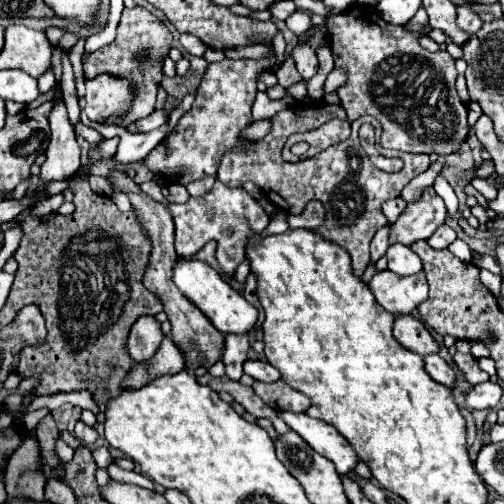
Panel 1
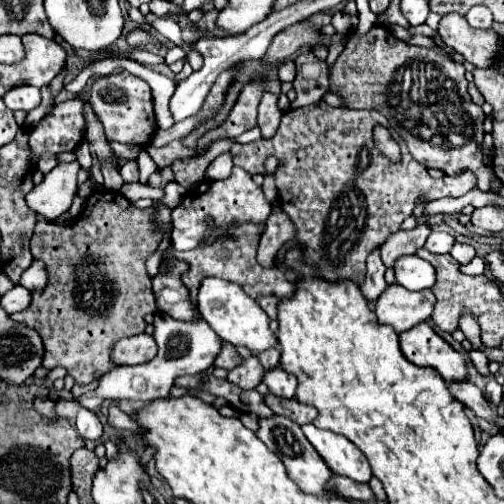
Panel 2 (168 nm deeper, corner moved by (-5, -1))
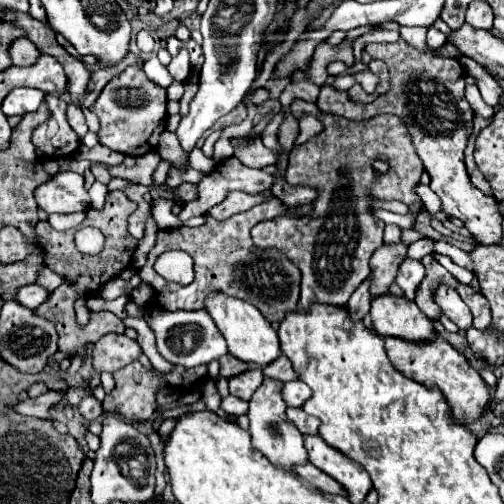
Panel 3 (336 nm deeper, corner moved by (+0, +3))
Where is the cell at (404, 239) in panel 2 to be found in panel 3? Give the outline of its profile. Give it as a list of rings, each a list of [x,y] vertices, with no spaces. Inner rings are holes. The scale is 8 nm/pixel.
[[[382,244],[370,258],[372,270],[372,296],[380,296],[388,292],[388,286],[394,282],[400,262],[406,258],[408,244]]]

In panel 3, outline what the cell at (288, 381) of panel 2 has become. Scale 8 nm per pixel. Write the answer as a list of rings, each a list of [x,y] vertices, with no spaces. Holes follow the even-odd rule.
[[[292,380],[292,382],[284,382],[282,386],[282,398],[288,406],[294,406],[294,408],[300,408],[304,404],[304,400],[308,400],[312,394],[312,390],[300,382],[300,380]]]

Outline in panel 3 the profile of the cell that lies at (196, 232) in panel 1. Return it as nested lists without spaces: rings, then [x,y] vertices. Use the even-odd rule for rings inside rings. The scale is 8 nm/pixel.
[[[228,158],[220,162],[206,178],[198,184],[198,198],[186,202],[178,214],[182,222],[206,214],[214,204],[222,202],[230,192],[242,190],[248,194],[258,194],[272,186],[274,178],[264,170],[254,170],[244,166],[238,158]]]

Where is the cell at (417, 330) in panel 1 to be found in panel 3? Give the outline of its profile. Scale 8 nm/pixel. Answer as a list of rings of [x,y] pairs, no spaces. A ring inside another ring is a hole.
[[[436,334],[432,340],[426,340],[426,342],[410,342],[410,340],[404,340],[404,338],[388,336],[384,340],[384,346],[386,346],[386,354],[388,354],[390,362],[404,376],[408,376],[416,382],[422,382],[426,386],[436,386],[436,388],[442,390],[442,394],[446,396],[446,400],[452,408],[452,414],[458,422],[466,424],[468,420],[478,418],[484,412],[484,408],[488,406],[488,388],[486,388],[484,380],[468,364],[464,354],[460,354],[440,334]]]

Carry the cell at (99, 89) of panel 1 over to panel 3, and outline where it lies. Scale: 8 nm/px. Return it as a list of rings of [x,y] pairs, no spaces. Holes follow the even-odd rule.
[[[140,64],[128,66],[120,76],[112,78],[104,86],[90,110],[100,120],[100,144],[126,156],[138,158],[150,150],[156,150],[158,138],[166,128],[166,90],[150,82]]]

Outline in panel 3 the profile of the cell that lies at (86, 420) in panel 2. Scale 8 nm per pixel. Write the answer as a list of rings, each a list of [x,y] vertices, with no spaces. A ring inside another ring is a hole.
[[[86,396],[80,406],[78,406],[84,422],[94,422],[104,410],[102,410],[102,402],[98,402],[94,396]]]

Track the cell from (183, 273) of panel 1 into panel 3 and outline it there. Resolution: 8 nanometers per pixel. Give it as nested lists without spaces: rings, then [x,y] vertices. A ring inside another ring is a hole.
[[[212,292],[204,300],[204,310],[212,316],[216,326],[224,334],[224,338],[228,342],[228,352],[232,356],[248,362],[250,366],[266,366],[268,362],[272,362],[274,358],[278,358],[282,354],[276,330],[260,314],[260,310],[256,306],[252,306],[250,302],[244,302],[240,298],[232,298],[224,292]]]

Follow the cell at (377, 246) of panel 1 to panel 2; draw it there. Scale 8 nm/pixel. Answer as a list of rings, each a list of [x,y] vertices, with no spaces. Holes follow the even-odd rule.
[[[373,250],[367,258],[367,276],[365,276],[365,284],[361,286],[361,292],[367,302],[375,302],[385,288],[387,288],[385,264],[379,258],[379,250]]]

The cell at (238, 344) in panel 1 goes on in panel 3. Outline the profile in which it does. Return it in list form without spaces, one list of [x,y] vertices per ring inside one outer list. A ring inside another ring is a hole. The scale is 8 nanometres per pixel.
[[[250,368],[238,376],[232,376],[228,378],[228,384],[230,384],[230,394],[232,396],[238,396],[242,400],[250,400],[250,396],[254,394],[254,390],[260,386],[262,382],[262,370],[260,368]]]

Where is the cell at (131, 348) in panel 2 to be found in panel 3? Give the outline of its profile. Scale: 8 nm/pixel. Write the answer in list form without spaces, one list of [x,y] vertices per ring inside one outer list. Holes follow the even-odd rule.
[[[106,334],[94,344],[92,362],[96,372],[114,372],[138,360],[140,354],[140,344],[126,334]]]

